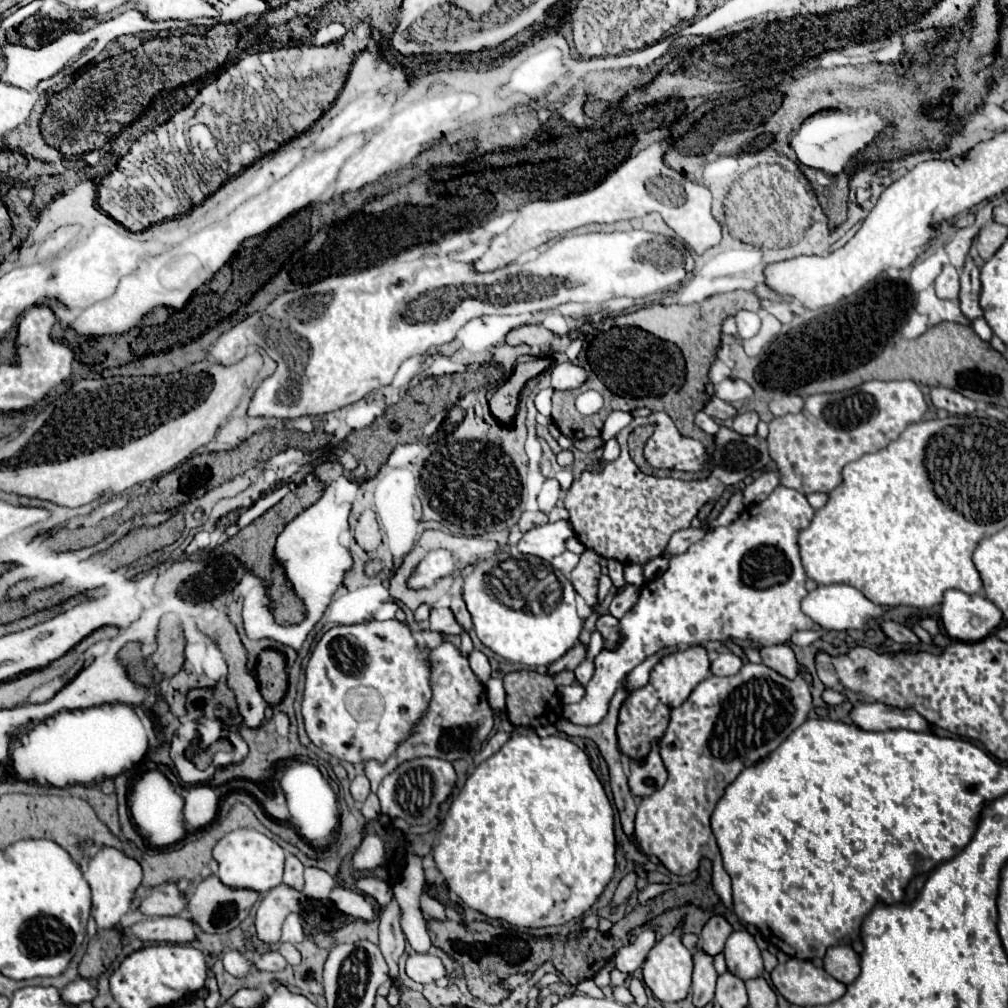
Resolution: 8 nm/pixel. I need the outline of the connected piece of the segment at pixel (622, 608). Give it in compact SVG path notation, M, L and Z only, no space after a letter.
M627 586L619 596L615 596L609 604L609 612L615 618L621 618L627 610L631 610L631 606L637 602L639 598L639 588L637 586Z

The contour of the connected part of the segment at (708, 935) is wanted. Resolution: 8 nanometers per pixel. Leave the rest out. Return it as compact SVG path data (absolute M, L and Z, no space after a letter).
M721 914L711 916L705 922L703 932L701 932L701 946L703 946L703 950L709 952L709 954L713 954L713 956L719 954L723 950L723 946L725 946L727 936L731 932L733 932L733 928L731 928L731 924L727 922L725 916L721 916Z

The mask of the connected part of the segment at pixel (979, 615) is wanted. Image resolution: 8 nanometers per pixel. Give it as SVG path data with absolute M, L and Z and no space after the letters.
M947 590L941 606L945 632L963 642L977 642L989 636L1003 620L1003 612L983 594Z

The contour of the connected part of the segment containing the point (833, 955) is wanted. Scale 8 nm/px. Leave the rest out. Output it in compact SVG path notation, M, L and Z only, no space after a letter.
M831 946L825 956L825 970L843 984L855 982L859 978L859 956L851 946Z

